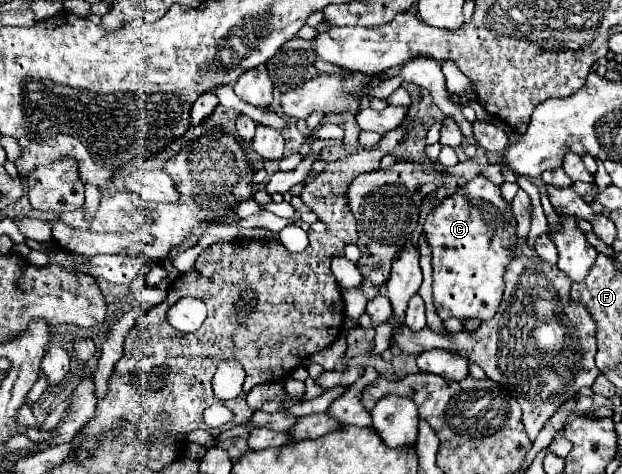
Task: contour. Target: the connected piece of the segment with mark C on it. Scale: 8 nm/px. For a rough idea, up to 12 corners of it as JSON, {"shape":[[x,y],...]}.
{"shape":[[473,177],[431,209],[433,303],[489,321],[517,249],[501,187]]}

